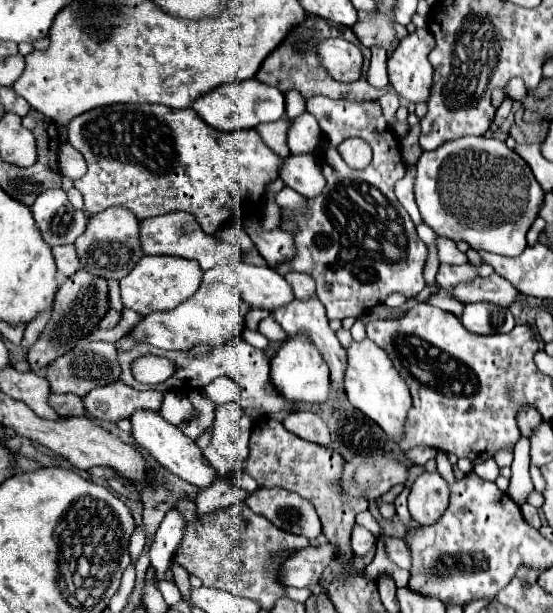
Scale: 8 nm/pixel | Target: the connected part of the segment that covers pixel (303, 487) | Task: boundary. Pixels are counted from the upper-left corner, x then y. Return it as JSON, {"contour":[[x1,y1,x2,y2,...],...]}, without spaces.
{"contour":[[266,417,252,429,250,455,242,463,240,471,256,479,260,487,282,487,308,499,322,521,322,531,326,539,338,545,338,555,342,561,350,561,354,557,354,553,350,551,350,533,356,523,354,519,358,513,368,509,368,501,342,493,340,479,344,463,346,459,336,449,314,445,312,441,302,441,300,437,294,437,290,431,286,431,280,421]]}

